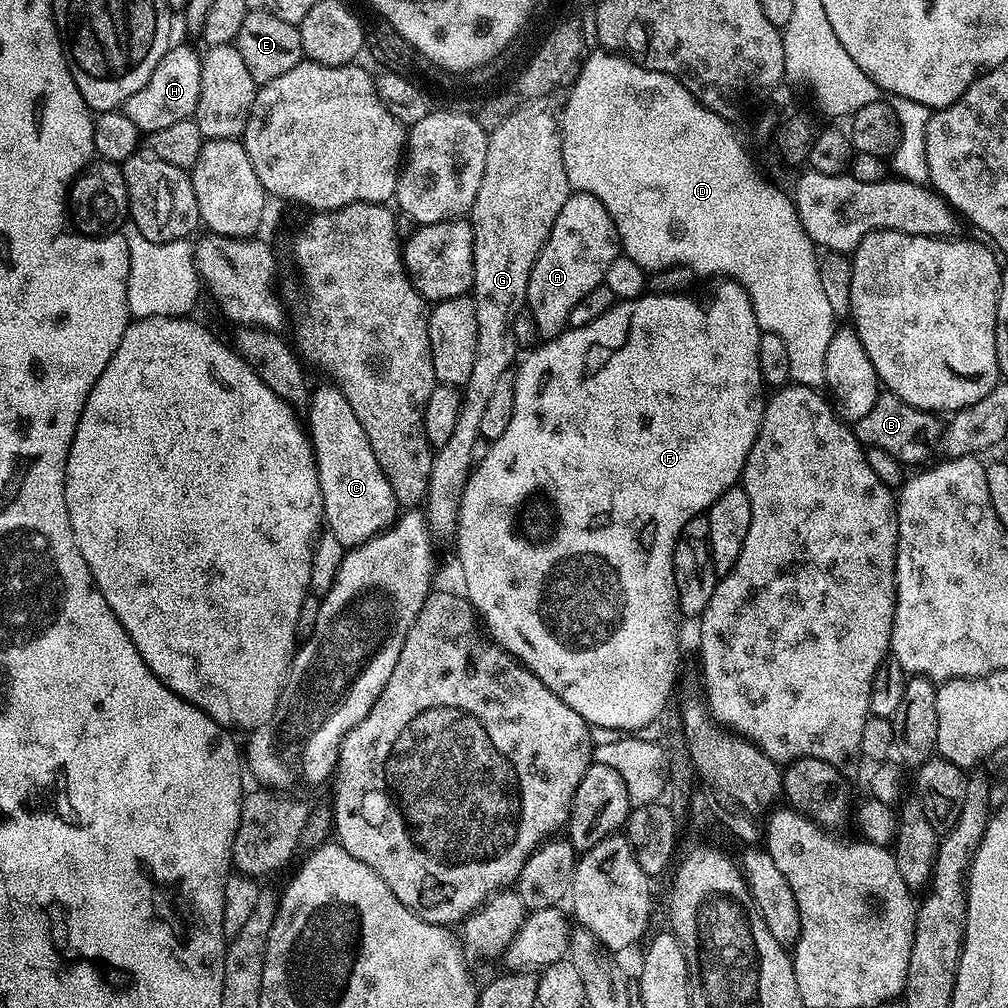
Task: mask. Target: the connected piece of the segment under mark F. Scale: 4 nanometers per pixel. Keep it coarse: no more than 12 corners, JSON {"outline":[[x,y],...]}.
{"outline":[[746,289],[532,348],[454,545],[591,727],[665,715],[680,525],[760,429]]}

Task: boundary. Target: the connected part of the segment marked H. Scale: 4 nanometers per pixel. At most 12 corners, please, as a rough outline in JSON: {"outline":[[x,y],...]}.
{"outline":[[173,43],[122,111],[142,134],[195,117],[201,53]]}

